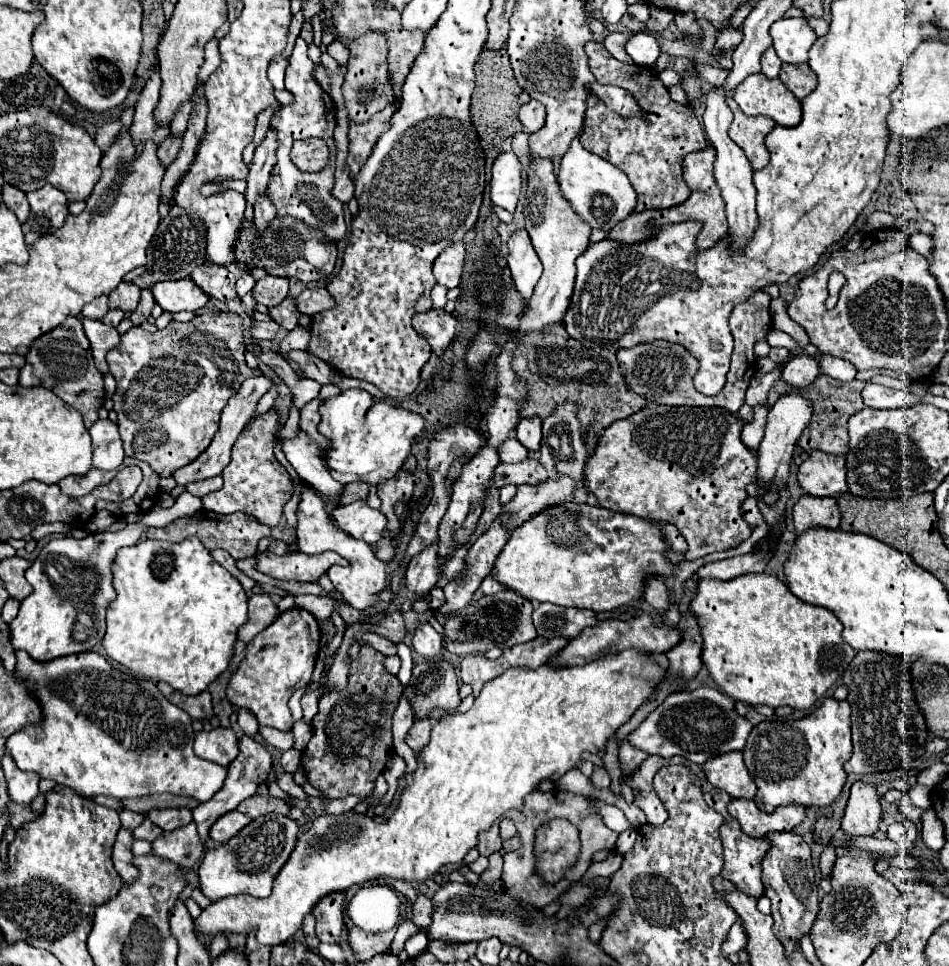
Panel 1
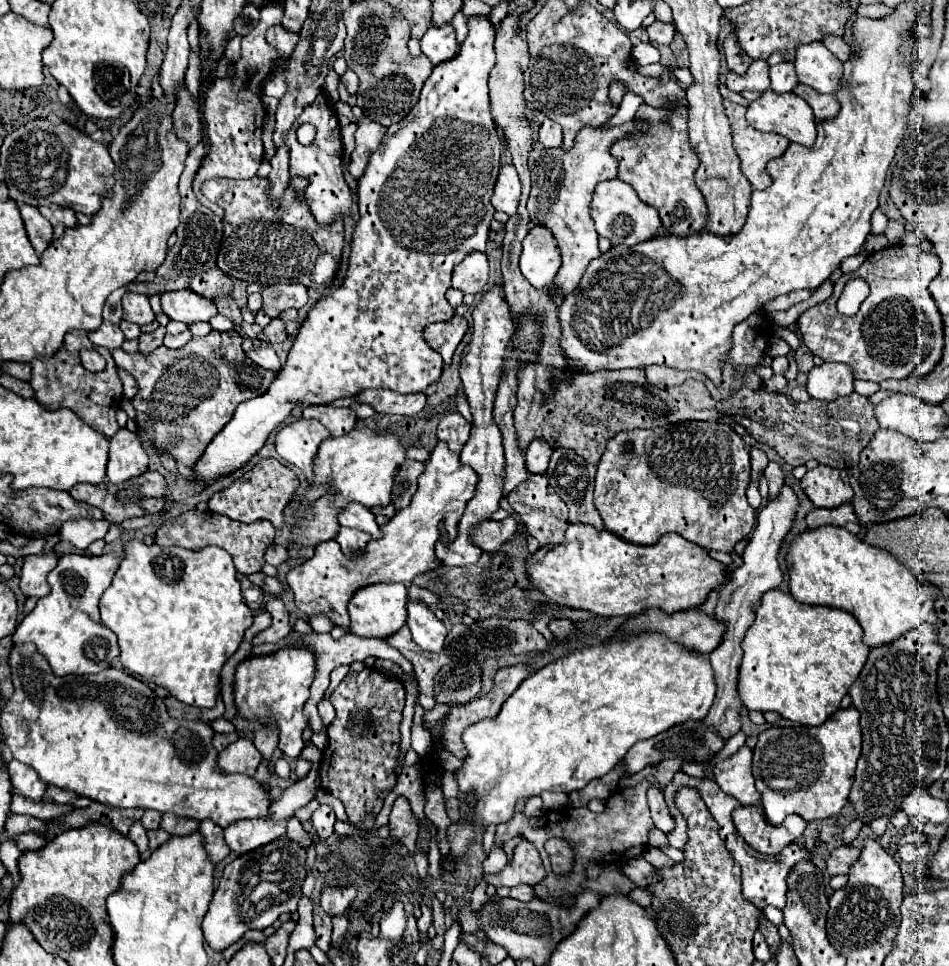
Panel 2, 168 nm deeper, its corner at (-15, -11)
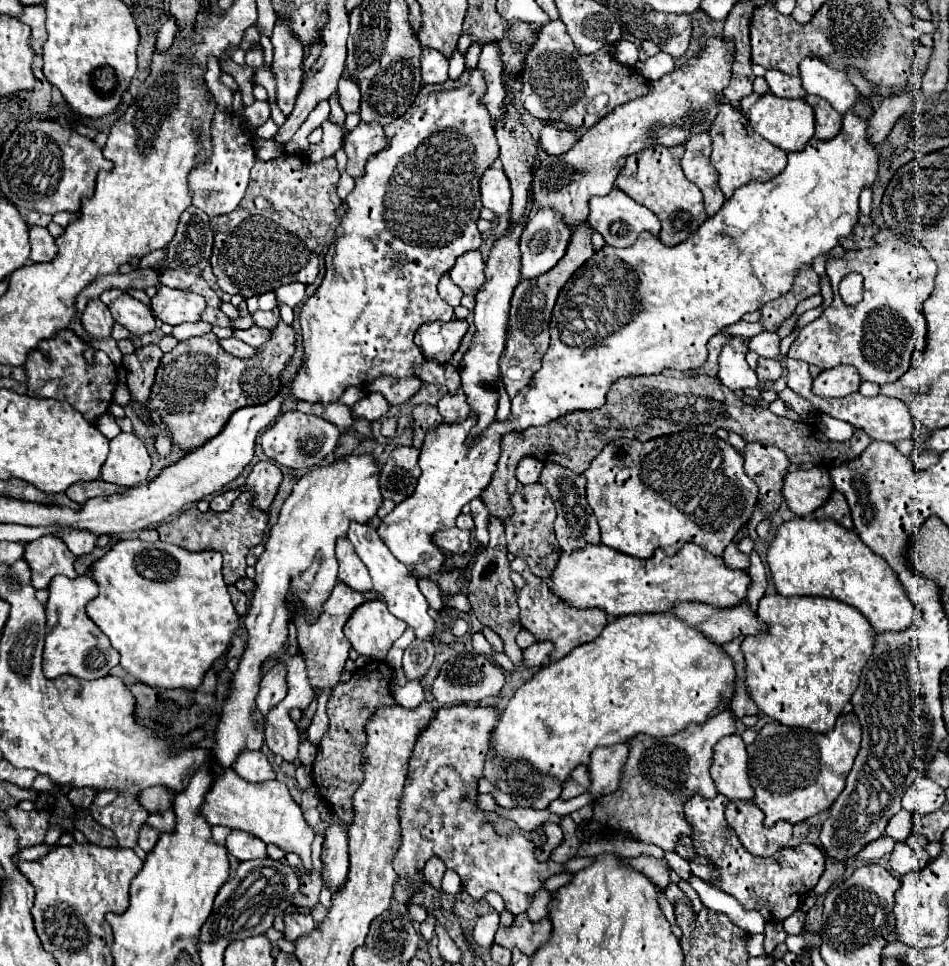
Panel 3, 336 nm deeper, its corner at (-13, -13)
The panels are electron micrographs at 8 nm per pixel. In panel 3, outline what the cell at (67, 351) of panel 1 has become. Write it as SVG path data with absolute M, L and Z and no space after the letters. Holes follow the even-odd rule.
M72 330L58 332L54 338L42 340L30 354L24 364L28 372L28 394L38 398L56 398L66 400L70 406L78 408L88 422L96 422L102 414L108 412L110 404L114 402L114 390L118 386L116 368L112 360L102 352L94 350L96 364L88 366L82 358L82 352L88 344Z

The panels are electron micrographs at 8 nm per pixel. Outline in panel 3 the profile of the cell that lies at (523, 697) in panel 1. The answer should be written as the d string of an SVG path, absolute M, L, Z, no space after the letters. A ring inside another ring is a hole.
M670 612L616 618L596 640L580 644L564 658L542 666L516 690L496 724L494 758L502 770L514 762L526 762L540 774L564 784L576 766L590 764L590 754L598 746L630 742L638 734L672 736L688 724L706 722L724 710L726 700L732 698L734 678L732 658Z

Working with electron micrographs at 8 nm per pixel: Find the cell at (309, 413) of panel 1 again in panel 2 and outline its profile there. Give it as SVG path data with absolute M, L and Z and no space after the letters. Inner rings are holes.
M306 406L304 418L320 420L332 436L344 436L352 430L356 422L356 414L350 408L336 408L336 406Z

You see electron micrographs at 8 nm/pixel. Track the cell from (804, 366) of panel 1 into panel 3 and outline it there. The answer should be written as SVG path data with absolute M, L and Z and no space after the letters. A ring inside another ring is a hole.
M834 366L828 370L822 370L814 378L812 394L820 398L844 398L848 394L858 392L860 376L854 366Z

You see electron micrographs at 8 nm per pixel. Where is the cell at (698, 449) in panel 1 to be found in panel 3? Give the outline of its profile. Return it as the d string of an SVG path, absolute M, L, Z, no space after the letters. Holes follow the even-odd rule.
M676 432L648 442L618 438L604 446L584 476L586 500L598 518L602 544L634 558L648 558L656 548L674 554L688 542L720 556L736 532L750 520L758 500L758 486L744 472L742 454L716 434Z

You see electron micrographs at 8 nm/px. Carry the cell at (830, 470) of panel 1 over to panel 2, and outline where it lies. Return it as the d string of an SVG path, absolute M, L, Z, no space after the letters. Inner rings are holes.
M816 466L814 470L806 472L806 476L800 480L800 486L816 508L836 508L852 500L848 470Z

